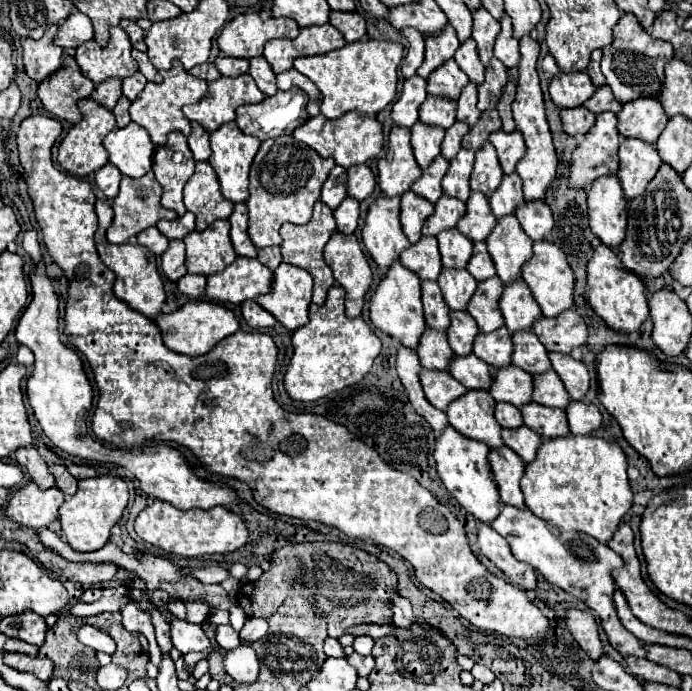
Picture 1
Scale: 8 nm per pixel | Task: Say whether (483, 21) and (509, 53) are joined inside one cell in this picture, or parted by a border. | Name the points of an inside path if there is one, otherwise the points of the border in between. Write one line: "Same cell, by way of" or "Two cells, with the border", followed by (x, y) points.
Two cells, with the border (493, 57), (493, 50), (496, 42), (496, 37), (498, 36), (498, 33), (501, 31), (500, 22)

